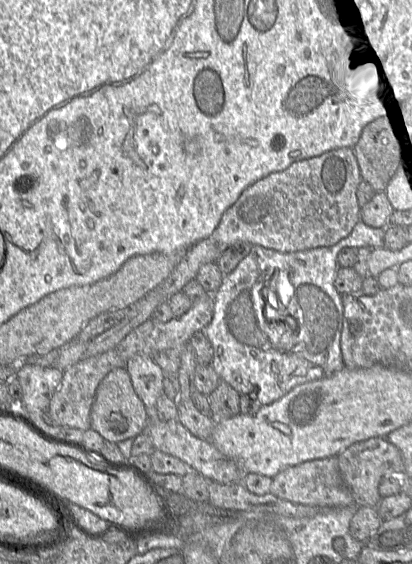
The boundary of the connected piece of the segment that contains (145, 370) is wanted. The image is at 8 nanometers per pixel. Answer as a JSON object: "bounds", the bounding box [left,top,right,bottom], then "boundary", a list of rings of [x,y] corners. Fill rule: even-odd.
{"bounds":[126,354,163,422],"boundary":[[[136,354],[126,361],[126,370],[132,381],[133,388],[143,402],[147,421],[158,422],[156,410],[158,397],[163,394],[163,370],[151,356]]]}

